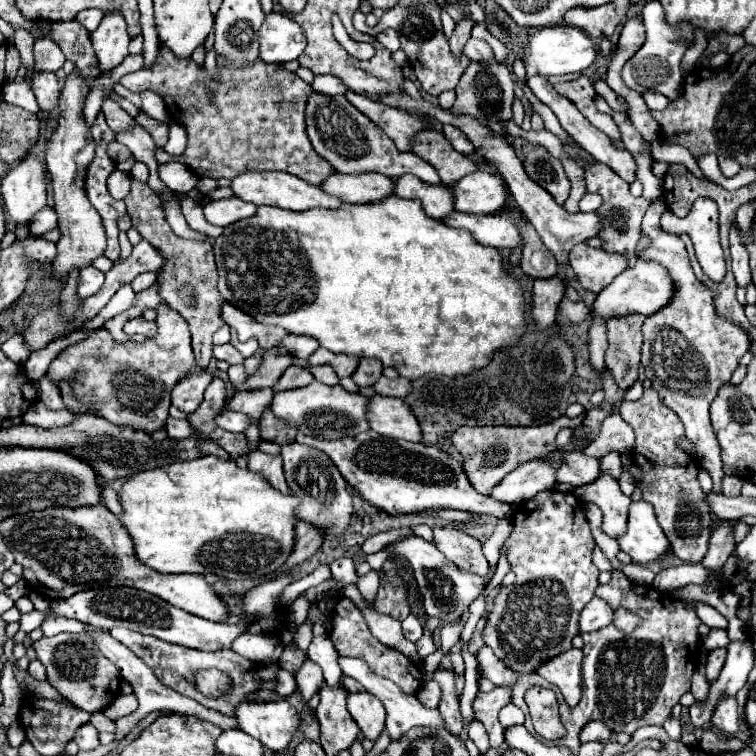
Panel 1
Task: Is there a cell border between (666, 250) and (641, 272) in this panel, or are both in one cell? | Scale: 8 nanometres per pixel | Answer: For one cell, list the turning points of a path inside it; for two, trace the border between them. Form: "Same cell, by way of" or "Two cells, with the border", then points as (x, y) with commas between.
Two cells, with the border (640, 256), (643, 260), (659, 262), (659, 264), (667, 268), (671, 278), (675, 281), (674, 297)

